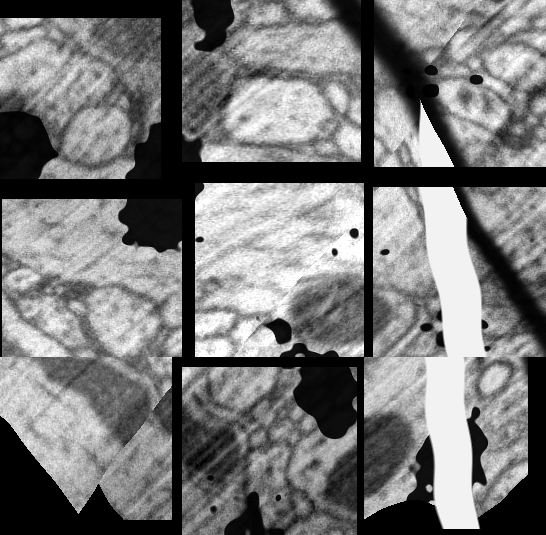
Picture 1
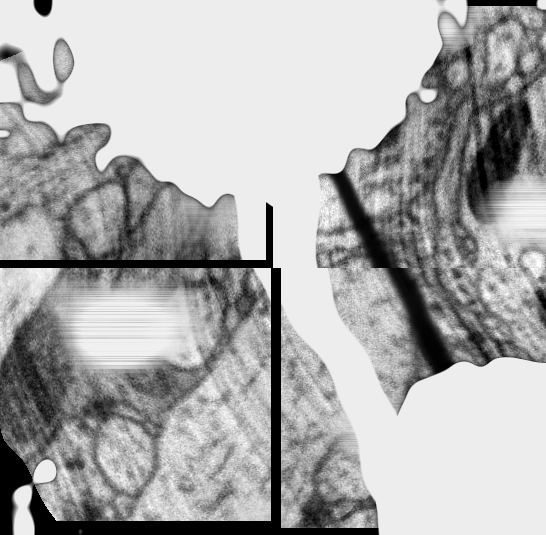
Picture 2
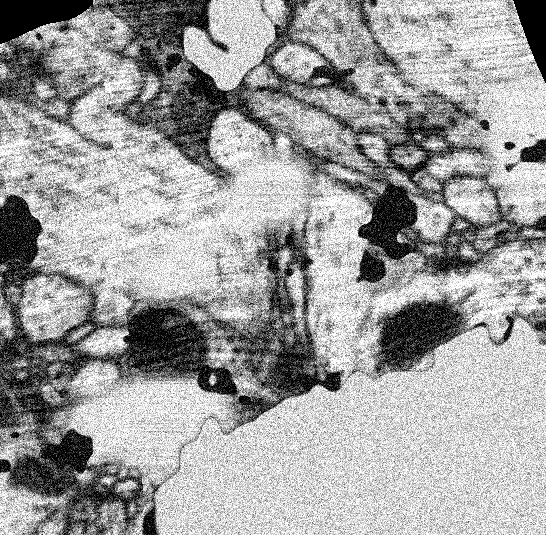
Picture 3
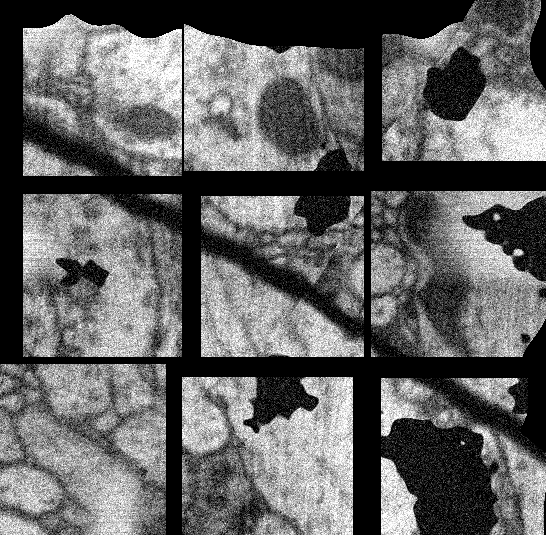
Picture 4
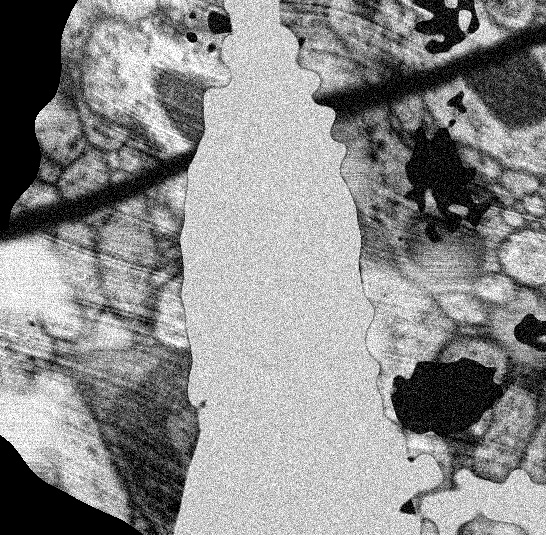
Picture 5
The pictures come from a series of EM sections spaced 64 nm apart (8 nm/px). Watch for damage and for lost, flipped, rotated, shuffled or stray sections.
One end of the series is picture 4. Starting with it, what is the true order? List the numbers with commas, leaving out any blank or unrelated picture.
4, 1, 2, 3, 5

